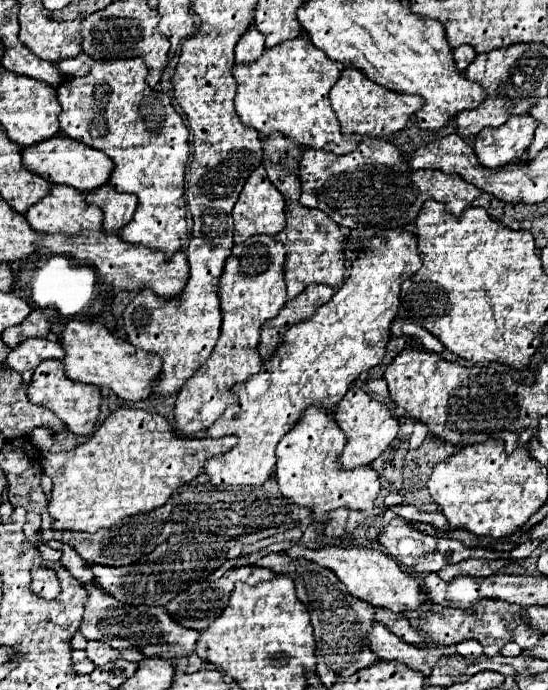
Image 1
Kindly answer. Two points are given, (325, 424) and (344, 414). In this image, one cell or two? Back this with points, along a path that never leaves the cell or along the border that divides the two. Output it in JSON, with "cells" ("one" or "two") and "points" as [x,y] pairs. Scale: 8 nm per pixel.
{"cells":"two","points":[[334,409],[336,423],[345,433],[348,440],[340,457],[341,466],[346,469],[353,469],[357,468],[357,466],[370,465]]}

